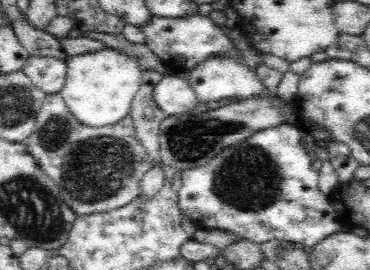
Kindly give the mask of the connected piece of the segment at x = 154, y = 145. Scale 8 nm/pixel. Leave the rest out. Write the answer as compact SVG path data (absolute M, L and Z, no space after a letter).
M156 70L143 71L142 85L135 94L129 113L134 121L135 135L155 163L160 162L159 123L167 115L155 105L151 93L164 76Z

